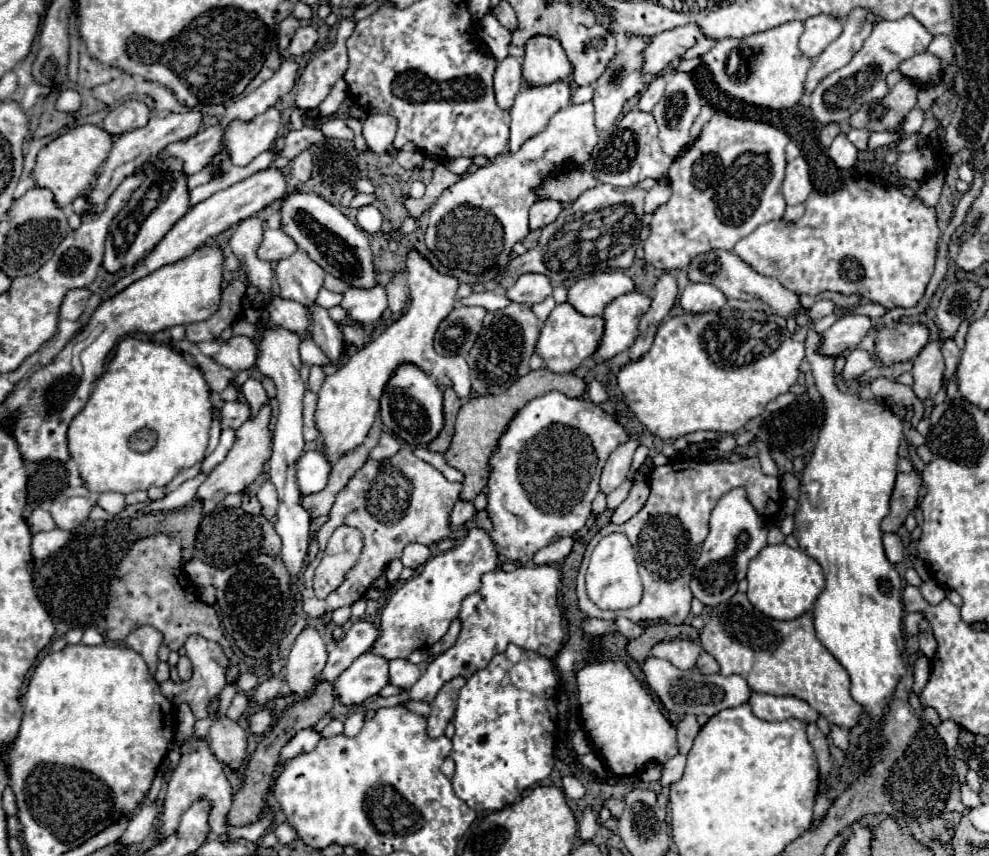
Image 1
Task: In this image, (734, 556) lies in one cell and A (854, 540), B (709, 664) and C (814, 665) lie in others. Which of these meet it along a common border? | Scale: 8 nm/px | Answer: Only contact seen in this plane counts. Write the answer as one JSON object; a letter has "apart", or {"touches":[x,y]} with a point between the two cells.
{"A":"apart","B":"apart","C":{"touches":[724,602]}}

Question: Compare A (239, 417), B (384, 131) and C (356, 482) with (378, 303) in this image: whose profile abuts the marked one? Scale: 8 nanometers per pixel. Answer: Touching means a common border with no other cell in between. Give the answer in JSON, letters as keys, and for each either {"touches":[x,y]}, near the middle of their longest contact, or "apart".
{"A":"apart","B":"apart","C":"apart"}

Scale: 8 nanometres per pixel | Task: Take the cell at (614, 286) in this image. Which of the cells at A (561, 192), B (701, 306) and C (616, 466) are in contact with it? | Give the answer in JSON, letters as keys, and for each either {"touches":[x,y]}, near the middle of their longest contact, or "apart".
{"A":"apart","B":"apart","C":"apart"}

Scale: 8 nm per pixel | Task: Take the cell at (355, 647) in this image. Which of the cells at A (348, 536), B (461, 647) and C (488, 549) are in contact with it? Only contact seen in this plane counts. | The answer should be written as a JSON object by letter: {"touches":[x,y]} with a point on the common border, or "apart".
{"A":"apart","B":"apart","C":{"touches":[376,636]}}

